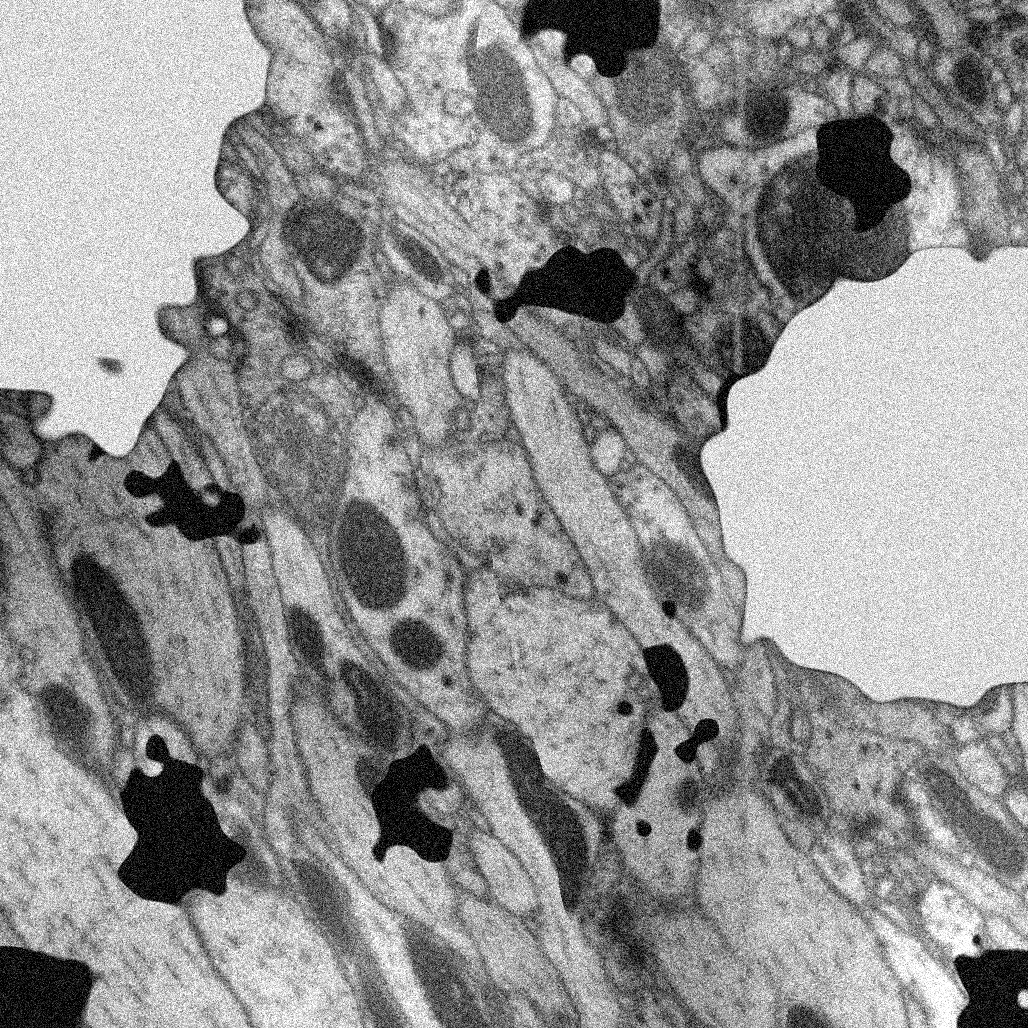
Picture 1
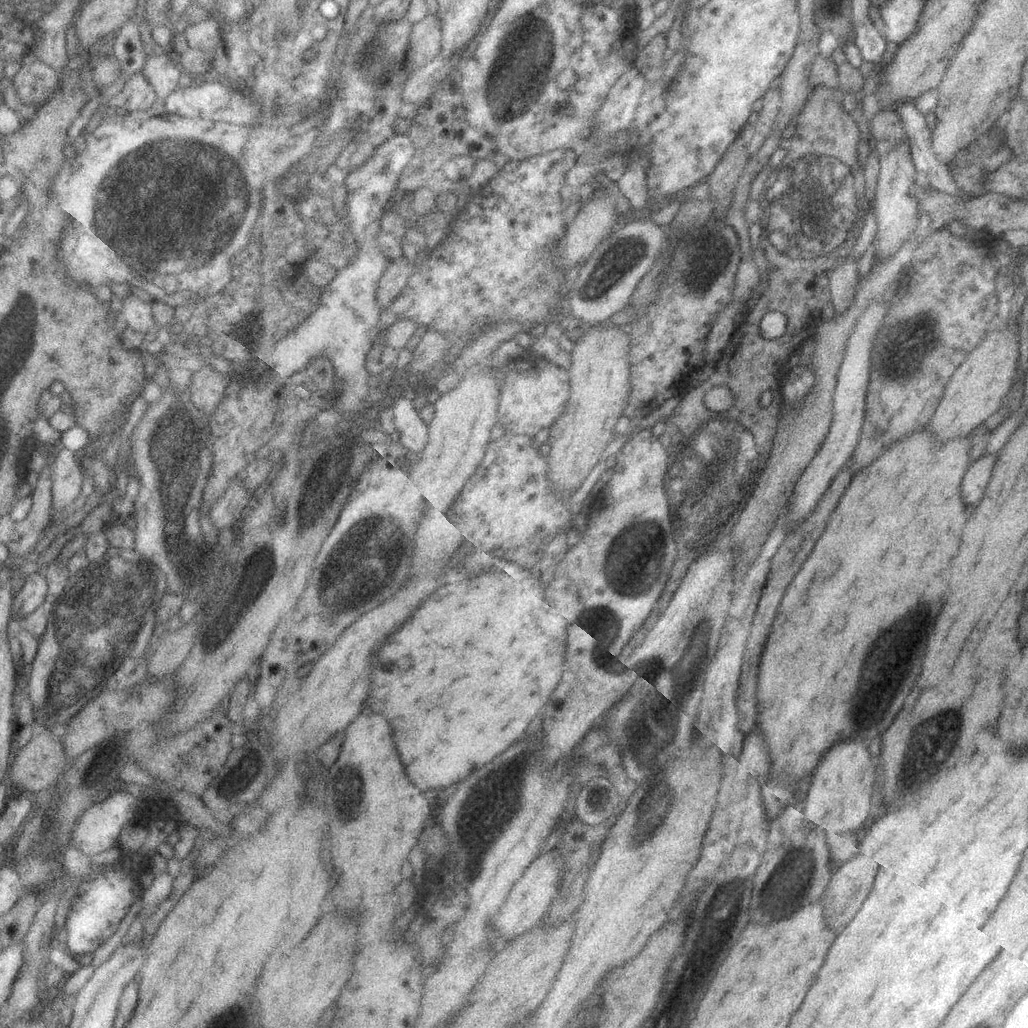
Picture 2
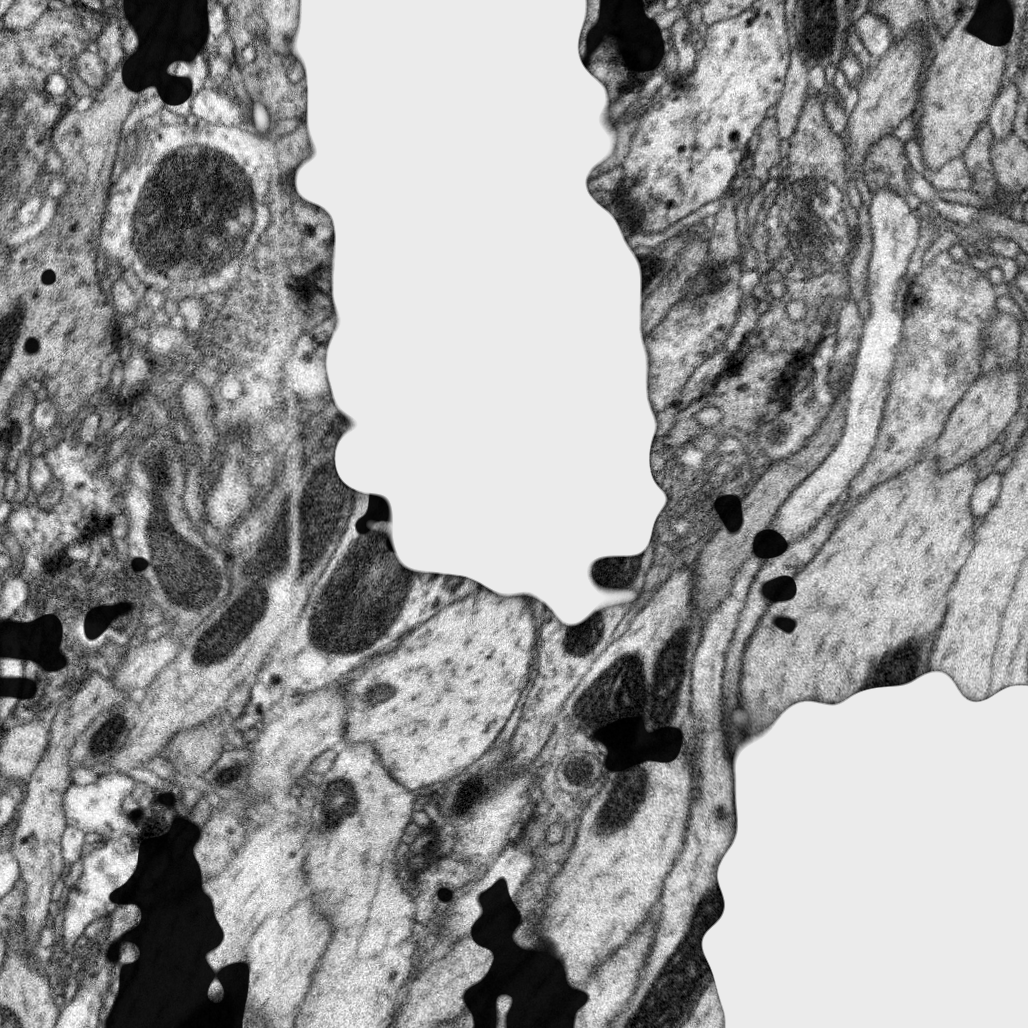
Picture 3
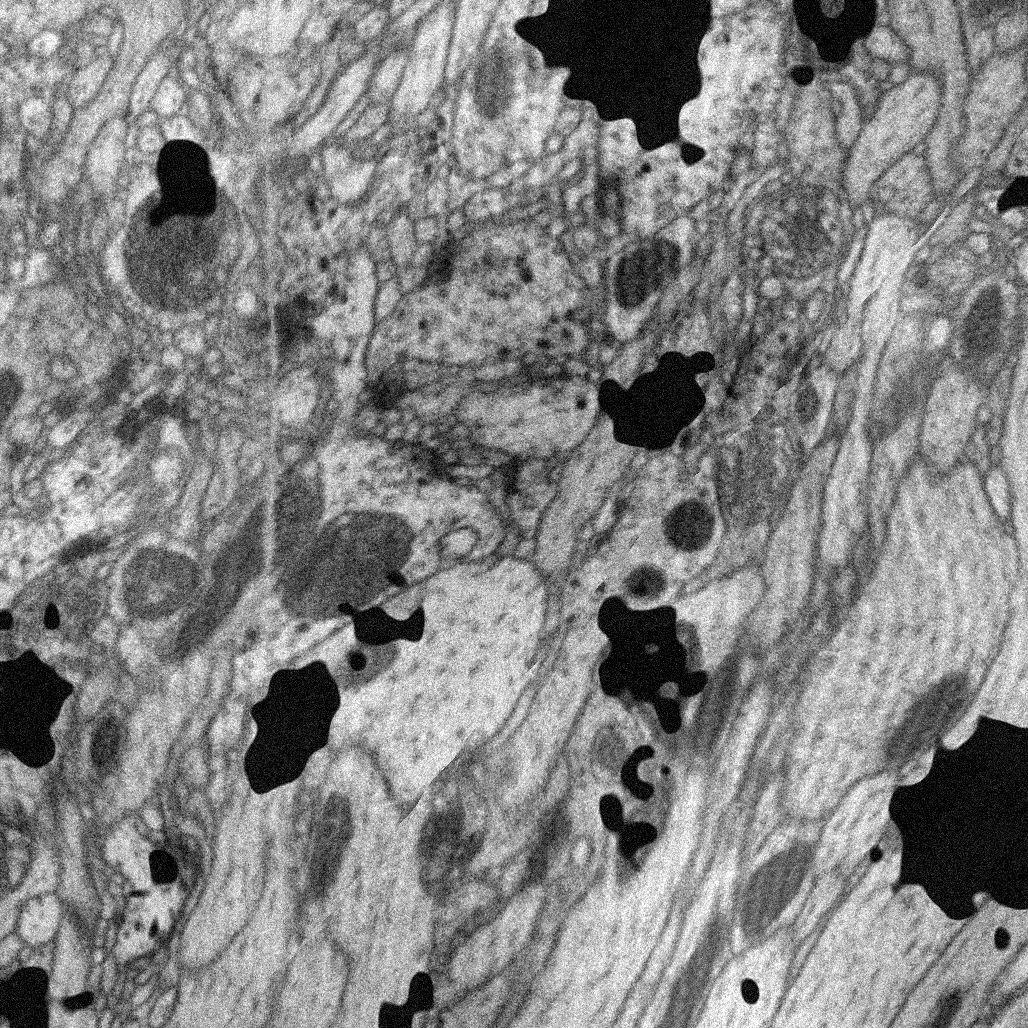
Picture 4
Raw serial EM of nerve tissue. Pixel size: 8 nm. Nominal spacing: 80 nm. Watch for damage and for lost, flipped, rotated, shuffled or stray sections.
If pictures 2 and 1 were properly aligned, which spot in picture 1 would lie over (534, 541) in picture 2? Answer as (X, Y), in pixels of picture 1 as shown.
(477, 541)

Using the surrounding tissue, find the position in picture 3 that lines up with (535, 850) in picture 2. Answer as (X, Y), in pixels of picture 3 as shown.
(521, 822)

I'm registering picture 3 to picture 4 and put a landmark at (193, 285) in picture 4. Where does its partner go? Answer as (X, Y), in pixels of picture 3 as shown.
(201, 249)

